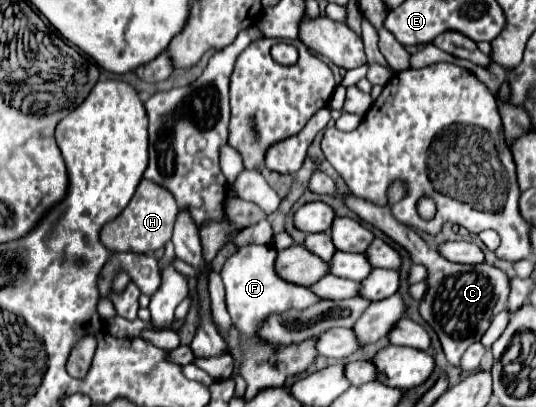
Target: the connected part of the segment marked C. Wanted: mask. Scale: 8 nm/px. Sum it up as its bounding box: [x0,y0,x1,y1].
[345,196,511,366]

